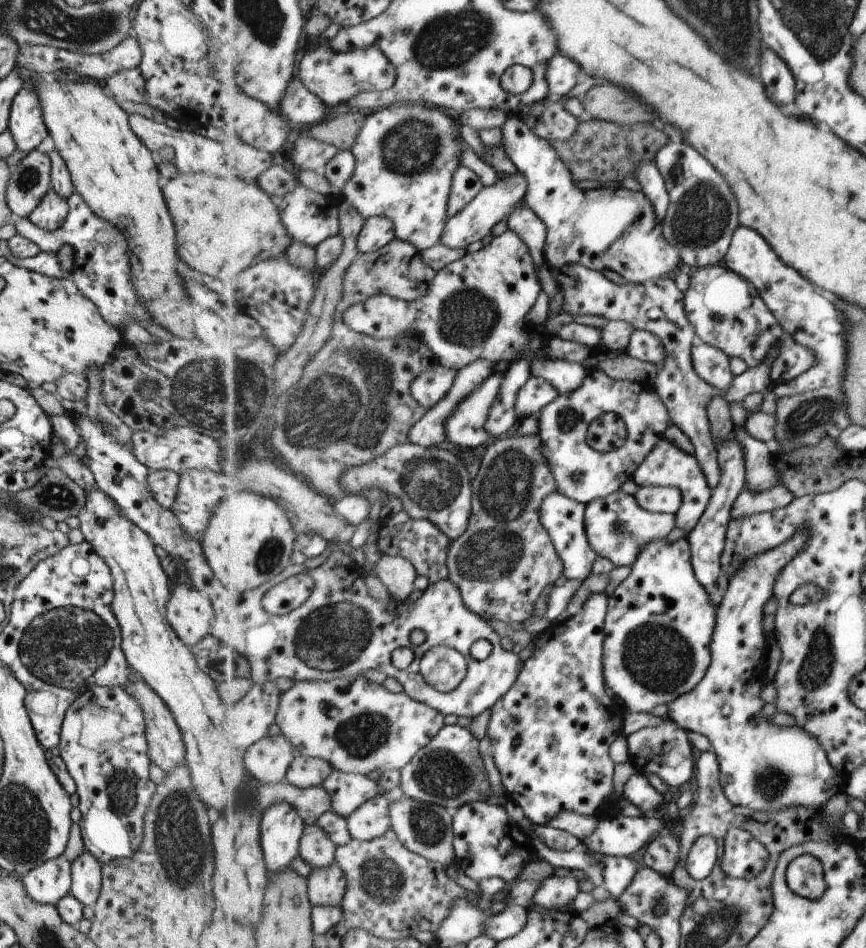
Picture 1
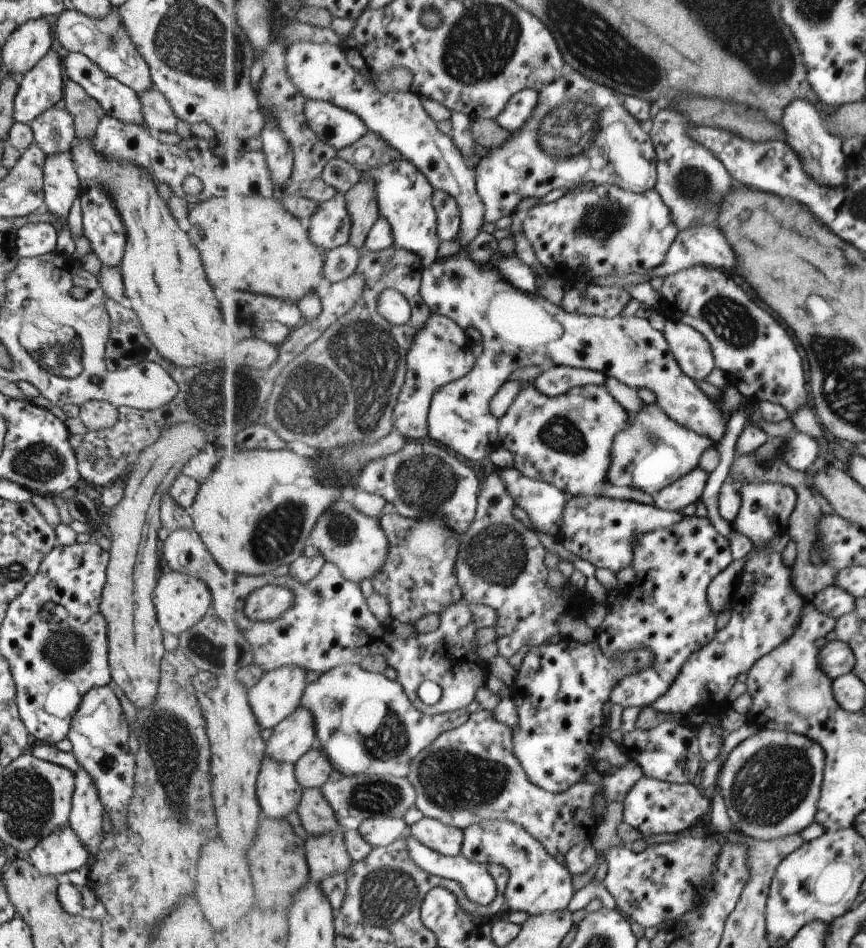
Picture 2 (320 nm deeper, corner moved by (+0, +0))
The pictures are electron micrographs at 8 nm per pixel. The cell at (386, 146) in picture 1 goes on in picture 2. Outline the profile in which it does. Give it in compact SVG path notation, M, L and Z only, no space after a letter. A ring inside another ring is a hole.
M405 158L378 169L371 168L362 174L376 182L381 217L387 218L392 224L394 244L418 254L424 269L435 264L442 240L438 233L438 216L433 204L437 190L433 188L428 177Z

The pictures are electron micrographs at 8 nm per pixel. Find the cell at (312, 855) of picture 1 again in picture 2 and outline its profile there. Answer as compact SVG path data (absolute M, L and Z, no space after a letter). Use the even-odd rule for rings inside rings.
M320 788L304 789L297 813L302 826L311 835L328 833L340 826L336 810Z

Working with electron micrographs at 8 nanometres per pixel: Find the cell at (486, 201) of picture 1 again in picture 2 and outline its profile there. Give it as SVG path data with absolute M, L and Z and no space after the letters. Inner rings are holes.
M572 68L559 80L548 84L547 87L543 87L540 90L539 102L532 112L532 115L528 118L528 121L525 123L525 126L515 131L512 137L506 140L501 146L488 149L488 153L480 157L480 161L475 166L475 170L477 190L484 200L486 208L485 220L486 222L496 223L503 217L510 217L511 214L515 213L517 206L519 206L519 202L521 202L523 198L543 198L543 196L549 196L550 192L555 192L555 188L561 189L566 193L573 192L573 189L591 185L595 187L597 185L619 185L621 188L638 193L648 191L649 189L655 189L658 181L658 152L656 151L656 145L654 144L648 125L643 125L643 122L639 120L638 116L629 112L621 94L614 92L608 86L599 84L597 81L589 80L583 73Z

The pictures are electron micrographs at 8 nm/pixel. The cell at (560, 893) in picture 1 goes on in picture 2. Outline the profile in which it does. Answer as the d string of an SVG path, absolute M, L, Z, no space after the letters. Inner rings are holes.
M484 820L464 830L462 854L473 862L501 864L509 869L510 879L505 891L506 909L524 911L529 915L567 909L573 895L573 876L569 867L552 857L545 845L528 830L511 821Z

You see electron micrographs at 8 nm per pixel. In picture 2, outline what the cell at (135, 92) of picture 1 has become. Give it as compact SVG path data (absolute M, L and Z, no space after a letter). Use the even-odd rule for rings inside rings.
M153 88L138 95L144 126L152 133L174 132L177 118L165 97Z

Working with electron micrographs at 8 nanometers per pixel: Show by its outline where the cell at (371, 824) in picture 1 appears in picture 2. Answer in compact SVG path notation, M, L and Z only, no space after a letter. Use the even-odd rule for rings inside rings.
M373 818L365 820L359 831L373 847L386 847L397 839L405 837L409 826L403 818Z

